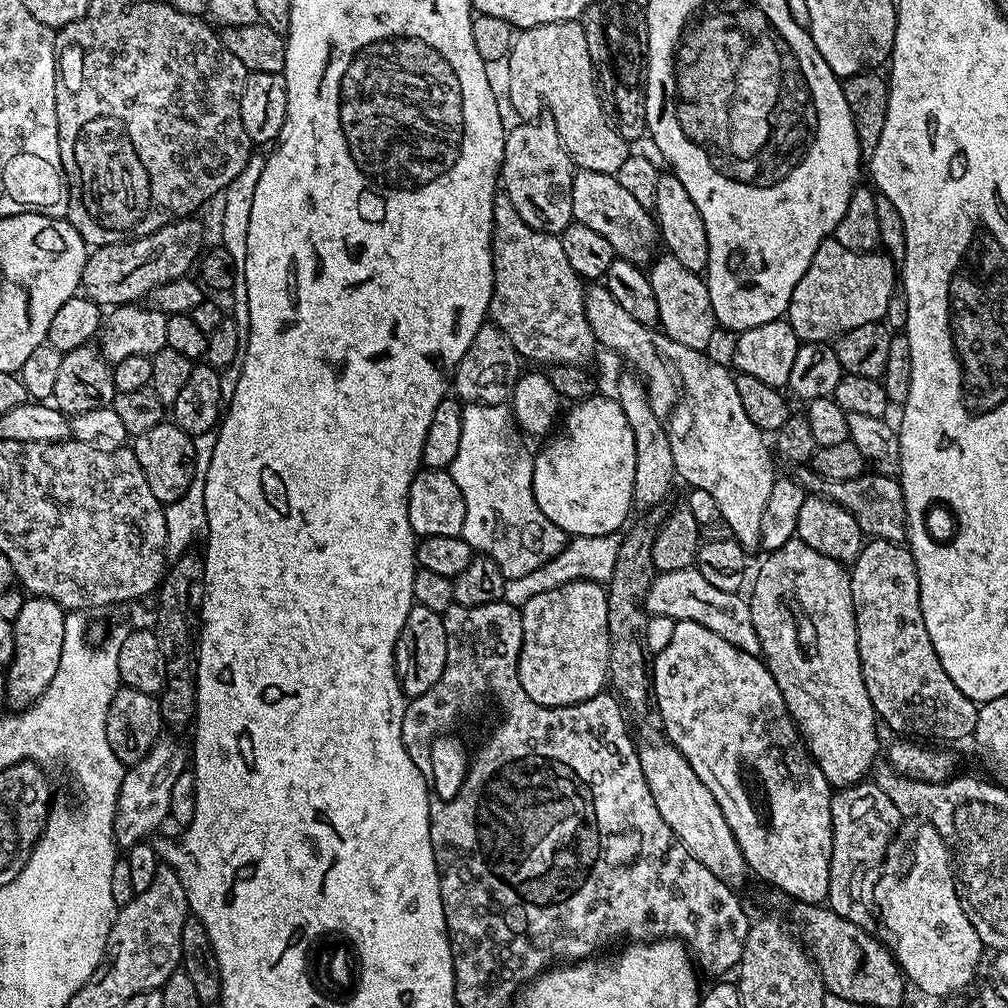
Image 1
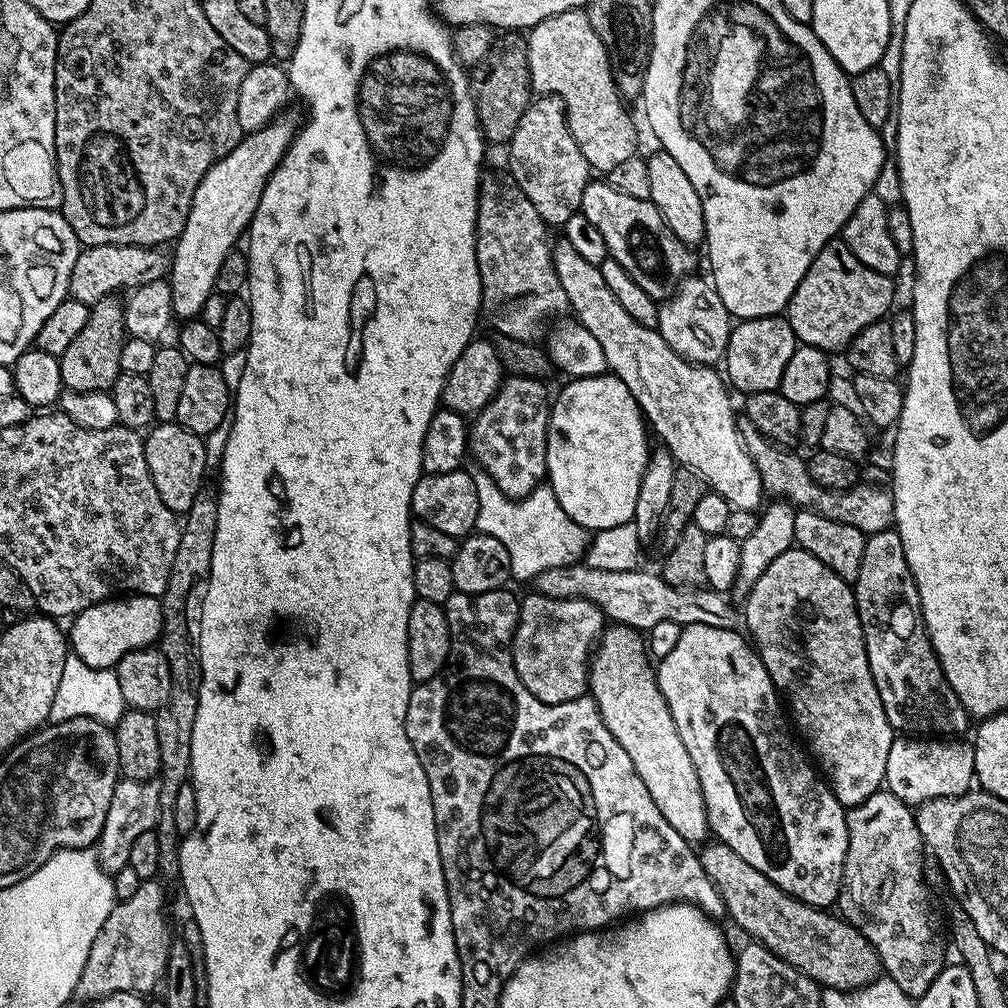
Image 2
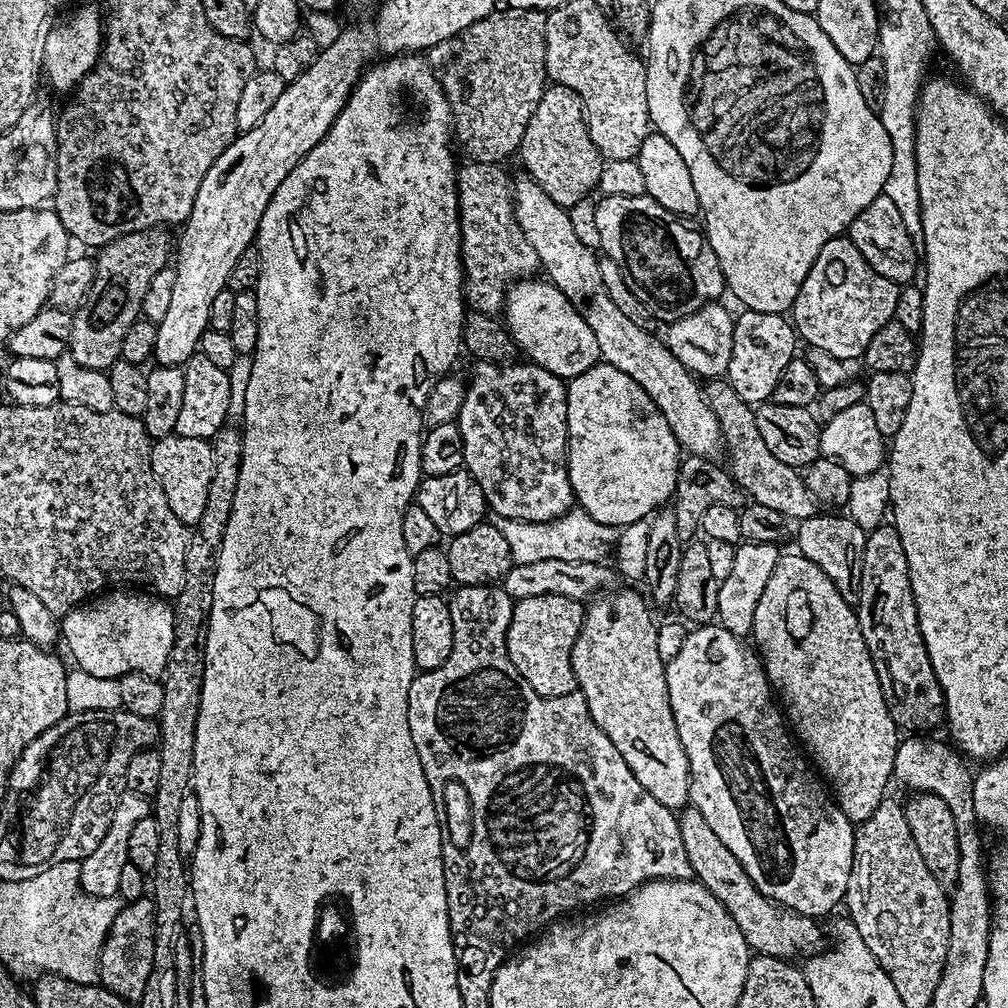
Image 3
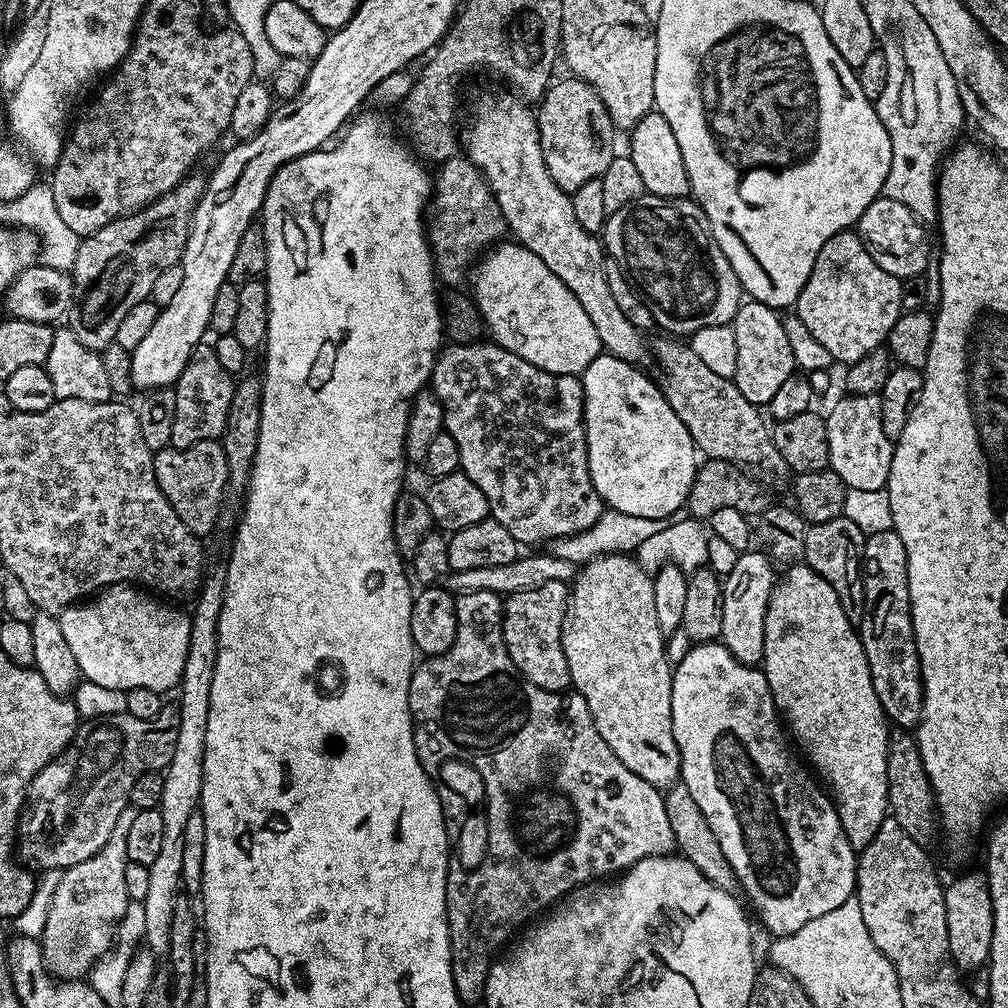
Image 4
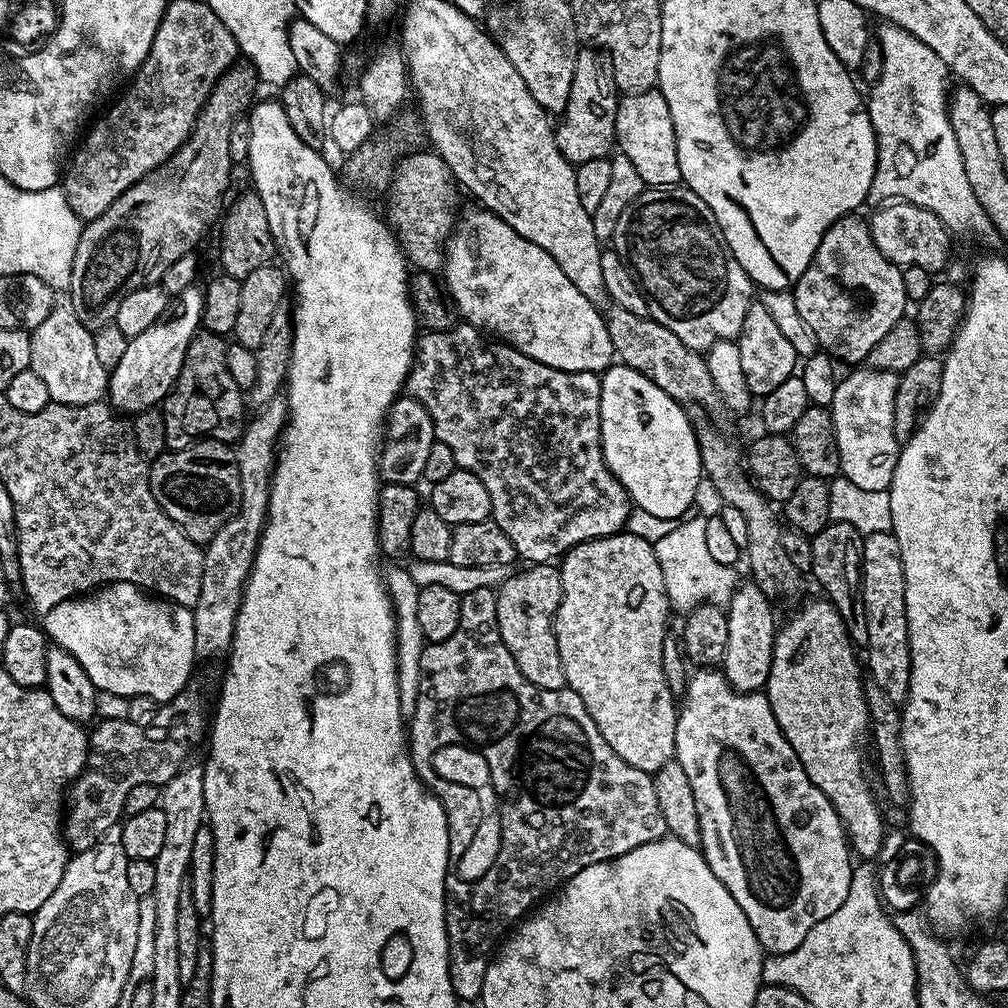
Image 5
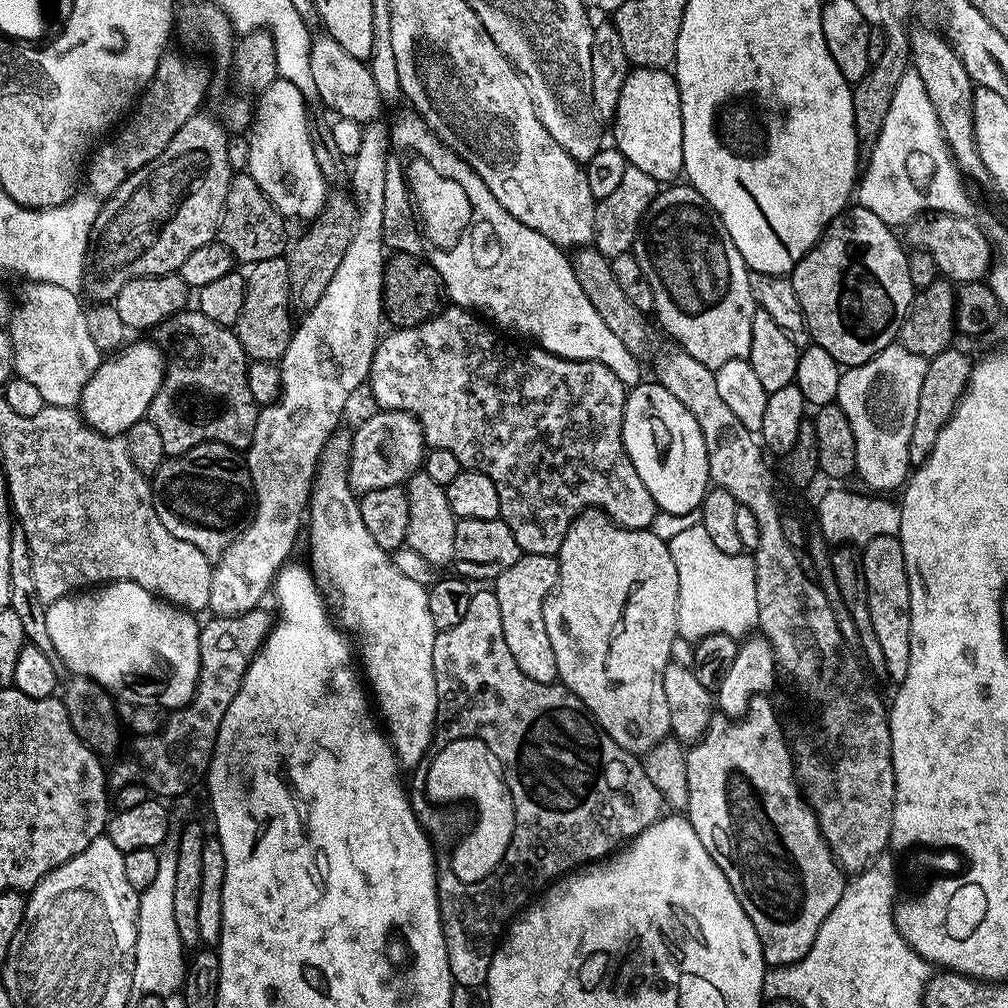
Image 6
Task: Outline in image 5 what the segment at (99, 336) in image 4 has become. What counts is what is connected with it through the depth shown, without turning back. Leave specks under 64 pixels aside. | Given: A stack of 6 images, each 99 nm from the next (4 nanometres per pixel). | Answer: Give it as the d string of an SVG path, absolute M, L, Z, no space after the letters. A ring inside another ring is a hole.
M250 63L233 64L208 95L208 101L204 103L196 125L192 127L184 145L153 172L134 182L130 190L114 198L114 202L110 202L110 210L98 214L98 218L83 225L67 291L72 294L70 307L74 314L78 314L78 322L82 322L82 326L86 326L92 333L115 321L118 306L122 298L126 298L126 294L147 284L160 284L166 270L170 270L170 266L174 266L178 258L193 251L197 247L195 244L207 234L208 227L217 223L222 212L220 199L223 198L234 171L230 158L230 130L234 130L245 112L253 107L252 95L256 92L256 84L258 85L256 69Z

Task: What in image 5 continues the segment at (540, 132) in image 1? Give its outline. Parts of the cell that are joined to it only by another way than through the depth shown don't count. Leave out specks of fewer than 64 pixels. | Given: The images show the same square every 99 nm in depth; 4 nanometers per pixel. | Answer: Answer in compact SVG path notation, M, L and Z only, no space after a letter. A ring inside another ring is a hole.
M592 46L581 47L568 105L564 107L559 117L560 124L558 120L554 128L558 150L562 150L564 157L573 166L582 162L591 162L594 158L605 158L613 151L611 148L616 144L617 103L618 89L611 56Z

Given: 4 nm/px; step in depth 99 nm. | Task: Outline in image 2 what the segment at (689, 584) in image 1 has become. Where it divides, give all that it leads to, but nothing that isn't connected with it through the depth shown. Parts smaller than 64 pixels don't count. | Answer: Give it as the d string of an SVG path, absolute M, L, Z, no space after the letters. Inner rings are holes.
M571 564L565 568L551 568L538 574L535 591L550 598L582 598L594 602L604 611L609 621L625 624L637 630L649 630L658 622L676 622L683 626L701 624L735 629L738 624L738 608L728 601L722 592L714 592L707 586L675 588L664 581L663 575L652 572L619 572L618 570L594 570L587 564Z

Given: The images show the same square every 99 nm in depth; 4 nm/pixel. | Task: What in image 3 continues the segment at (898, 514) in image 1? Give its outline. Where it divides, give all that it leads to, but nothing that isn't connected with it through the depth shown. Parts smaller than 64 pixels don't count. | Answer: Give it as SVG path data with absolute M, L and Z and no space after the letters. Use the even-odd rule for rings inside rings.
M724 378L709 379L706 395L710 410L714 410L720 423L722 448L726 456L728 452L727 467L736 479L737 486L744 490L745 497L751 503L761 503L762 506L776 510L788 522L799 522L817 515L816 499L814 494L810 494L810 490L806 490L803 475L797 469L786 466L786 462L774 458L774 454L770 454L766 447L766 442L762 442L753 405L738 398L738 394L734 394L734 390Z

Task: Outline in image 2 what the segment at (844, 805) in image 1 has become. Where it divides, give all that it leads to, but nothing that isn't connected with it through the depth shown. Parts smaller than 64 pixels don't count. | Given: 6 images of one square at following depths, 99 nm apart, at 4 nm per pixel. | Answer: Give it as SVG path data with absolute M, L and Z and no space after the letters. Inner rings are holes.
M881 790L866 802L847 809L848 845L844 877L840 883L839 915L853 924L874 946L887 979L898 982L898 990L922 997L946 964L932 933L928 917L928 892L920 870L922 841L915 811L894 793Z

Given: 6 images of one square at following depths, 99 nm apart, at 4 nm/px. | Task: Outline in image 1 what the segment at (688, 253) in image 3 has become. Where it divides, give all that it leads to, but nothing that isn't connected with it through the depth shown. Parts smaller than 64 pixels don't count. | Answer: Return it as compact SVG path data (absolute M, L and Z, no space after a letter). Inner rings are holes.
M594 170L577 171L574 178L574 186L572 187L572 218L575 223L582 226L590 226L590 230L595 230L598 234L602 234L602 238L606 238L606 242L610 242L610 246L614 246L617 257L641 266L647 265L653 259L652 239L655 241L658 236L653 213L649 209L643 208L623 188L622 182L618 182L615 176L598 174Z

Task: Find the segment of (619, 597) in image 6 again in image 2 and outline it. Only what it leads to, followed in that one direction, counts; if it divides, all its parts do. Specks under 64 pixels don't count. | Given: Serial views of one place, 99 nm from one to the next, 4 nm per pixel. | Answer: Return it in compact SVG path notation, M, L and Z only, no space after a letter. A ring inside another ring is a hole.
M615 622L605 627L588 665L588 692L598 706L602 722L606 722L606 730L610 730L618 746L622 746L622 750L630 754L630 762L634 762L638 778L646 782L646 790L650 790L654 806L662 810L662 818L666 818L666 822L670 822L670 826L674 826L674 830L678 830L678 834L682 834L682 838L689 844L703 845L709 839L710 829L702 786L698 782L694 762L686 746L682 746L682 737L678 734L678 726L674 726L670 706L656 681L656 668L650 659L645 637L637 629Z

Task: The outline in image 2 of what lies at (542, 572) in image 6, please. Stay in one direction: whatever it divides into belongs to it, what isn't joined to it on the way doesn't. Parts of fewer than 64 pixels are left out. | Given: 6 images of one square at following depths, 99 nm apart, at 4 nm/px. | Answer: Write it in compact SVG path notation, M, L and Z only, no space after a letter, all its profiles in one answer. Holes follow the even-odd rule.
M539 594L520 600L520 618L512 636L512 661L522 686L547 704L561 704L578 699L588 692L588 665L593 651L606 627L604 611L594 602L582 598L550 598Z

